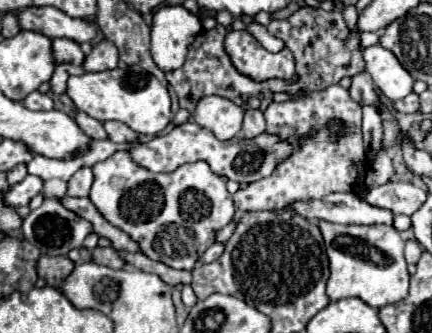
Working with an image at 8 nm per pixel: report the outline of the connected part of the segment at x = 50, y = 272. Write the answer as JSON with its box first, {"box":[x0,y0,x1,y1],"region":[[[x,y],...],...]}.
{"box":[37,256,75,288],"region":[[[41,256],[37,262],[37,274],[53,288],[59,288],[73,268],[75,264],[67,256]]]}

